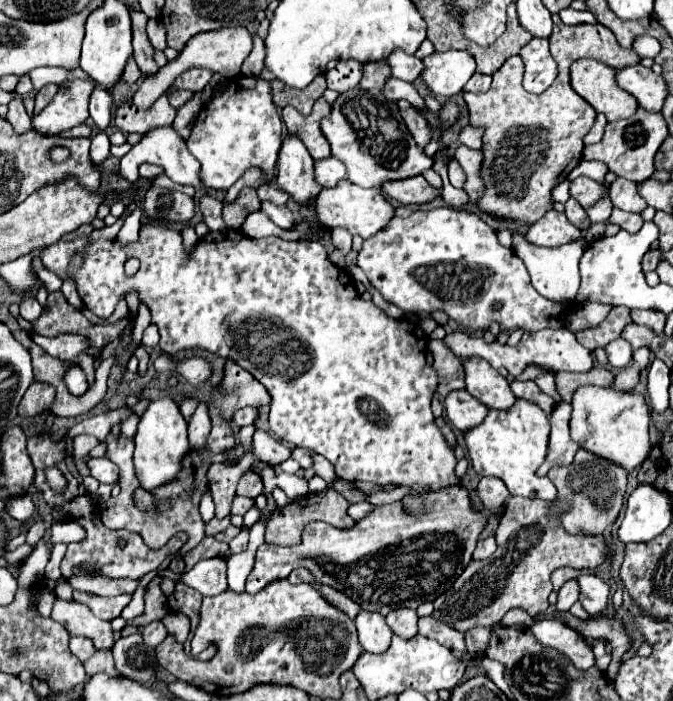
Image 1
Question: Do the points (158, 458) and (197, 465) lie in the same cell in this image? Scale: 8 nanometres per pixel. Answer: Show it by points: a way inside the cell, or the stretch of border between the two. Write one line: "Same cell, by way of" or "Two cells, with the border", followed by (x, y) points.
Two cells, with the border (149, 495), (154, 488), (159, 488), (176, 478), (181, 470), (184, 456), (191, 449)

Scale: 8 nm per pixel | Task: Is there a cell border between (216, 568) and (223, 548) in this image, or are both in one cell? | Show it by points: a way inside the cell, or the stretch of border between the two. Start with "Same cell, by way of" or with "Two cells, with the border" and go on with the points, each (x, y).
Two cells, with the border (186, 572), (190, 572), (190, 570), (198, 562), (200, 562), (200, 560), (212, 558), (227, 559)

